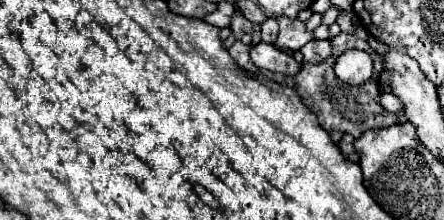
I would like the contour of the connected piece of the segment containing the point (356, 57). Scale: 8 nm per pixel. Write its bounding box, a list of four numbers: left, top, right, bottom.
[334,48,374,86]

